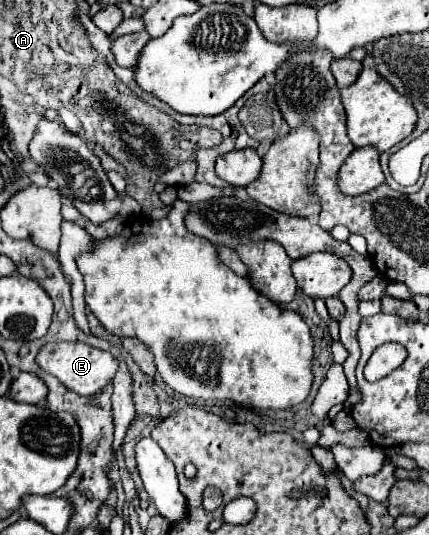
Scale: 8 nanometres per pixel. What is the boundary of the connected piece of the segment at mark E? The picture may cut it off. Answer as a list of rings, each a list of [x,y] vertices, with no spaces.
[[[50,342],[50,344],[44,344],[36,356],[36,362],[46,372],[54,374],[66,388],[70,388],[82,396],[90,396],[90,394],[100,392],[106,384],[110,384],[110,380],[114,378],[114,374],[118,370],[118,360],[110,352],[98,350],[98,348],[84,344],[84,342]]]

